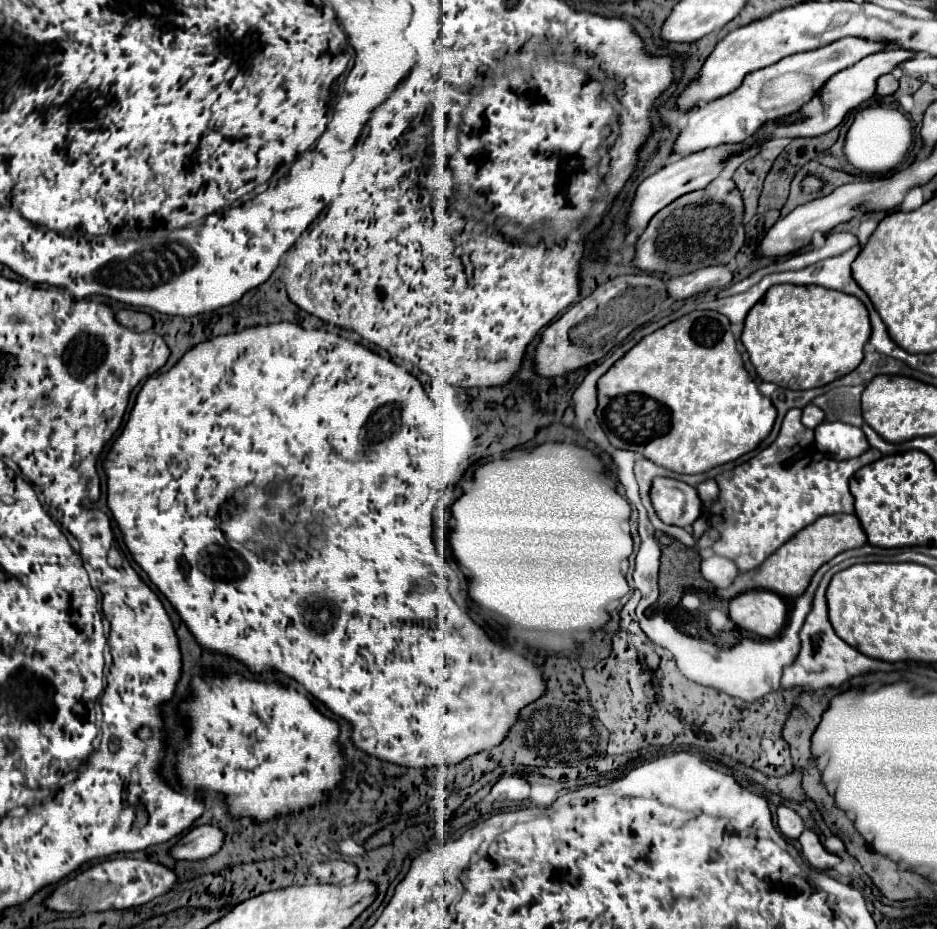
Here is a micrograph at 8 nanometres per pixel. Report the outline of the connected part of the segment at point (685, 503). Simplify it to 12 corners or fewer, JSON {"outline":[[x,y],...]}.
{"outline":[[655,478],[651,502],[665,524],[701,516],[697,490]]}

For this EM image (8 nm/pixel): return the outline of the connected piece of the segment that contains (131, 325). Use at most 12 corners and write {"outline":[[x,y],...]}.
{"outline":[[117,310],[115,320],[137,332],[153,328],[149,314]]}

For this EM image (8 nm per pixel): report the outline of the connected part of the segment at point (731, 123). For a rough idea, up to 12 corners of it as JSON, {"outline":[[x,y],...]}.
{"outline":[[847,36],[687,114],[673,154],[749,140],[889,42]]}

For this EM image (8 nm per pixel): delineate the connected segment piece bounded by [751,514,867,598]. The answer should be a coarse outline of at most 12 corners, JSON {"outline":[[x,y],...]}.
{"outline":[[855,514],[821,516],[757,570],[753,588],[789,598],[839,552],[867,542]]}

